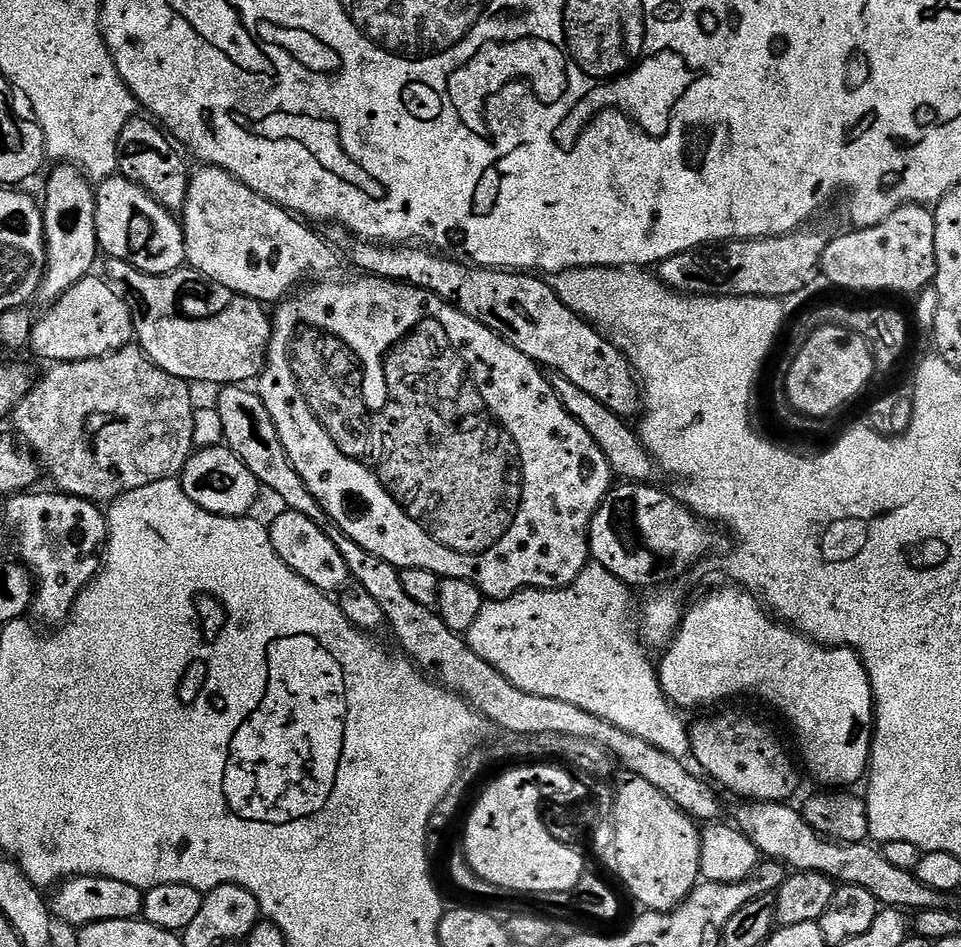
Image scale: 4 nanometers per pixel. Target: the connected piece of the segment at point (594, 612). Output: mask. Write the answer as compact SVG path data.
M589 562L582 574L565 588L526 588L510 598L485 599L466 639L470 650L482 662L490 662L518 690L538 694L538 698L571 702L586 710L586 714L594 714L594 718L602 718L602 722L610 722L610 726L618 726L618 730L626 730L626 734L658 746L662 754L687 761L692 754L690 724L680 717L683 715L662 690L657 665L648 661L639 638L632 633L632 595L633 589L614 578L606 566Z

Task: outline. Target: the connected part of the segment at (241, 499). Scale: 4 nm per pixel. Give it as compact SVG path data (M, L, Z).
M227 446L193 451L178 479L186 498L215 516L247 516L262 495L260 483Z

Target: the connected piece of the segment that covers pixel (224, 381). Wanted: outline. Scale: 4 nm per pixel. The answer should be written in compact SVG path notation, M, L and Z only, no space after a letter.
M109 259L107 263L103 275L128 302L135 343L159 368L166 370L166 374L174 374L174 378L182 378L193 385L244 386L255 381L263 372L268 357L268 333L272 330L272 321L260 301L246 298L234 290L226 290L226 286L218 286L201 272L187 266L176 272L151 276L121 260Z

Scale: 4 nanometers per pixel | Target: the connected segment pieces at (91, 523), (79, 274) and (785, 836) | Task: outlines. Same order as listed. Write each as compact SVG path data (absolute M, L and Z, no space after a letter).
M59 490L40 491L7 497L3 501L4 520L9 525L4 524L14 537L19 563L35 577L31 619L37 625L45 624L45 629L55 630L68 619L80 591L102 567L108 546L108 517L91 500L66 496Z
M63 162L57 163L56 168L48 176L48 185L44 188L44 200L42 199L42 211L44 214L44 249L46 250L46 262L44 263L44 277L40 280L40 288L37 289L35 299L55 302L66 294L66 290L74 287L79 280L93 271L96 264L96 189L90 183L87 176L79 168Z
M744 802L736 812L735 827L754 842L761 857L779 862L797 872L817 872L829 876L841 885L862 887L874 896L880 906L901 910L923 910L938 904L938 894L922 882L918 882L915 872L897 870L879 851L872 852L873 845L868 842L841 844L819 836L806 822L803 811L796 812L788 802L765 804L763 802Z

